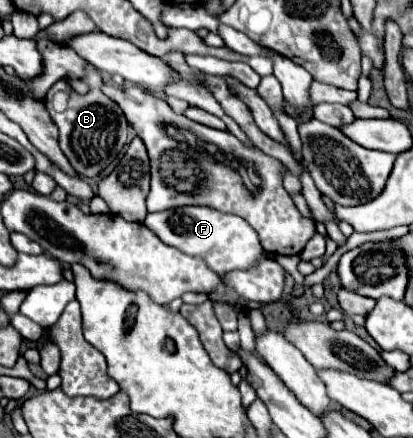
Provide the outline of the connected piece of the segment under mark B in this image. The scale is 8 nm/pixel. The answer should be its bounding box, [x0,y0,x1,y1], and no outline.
[43,63,129,177]

